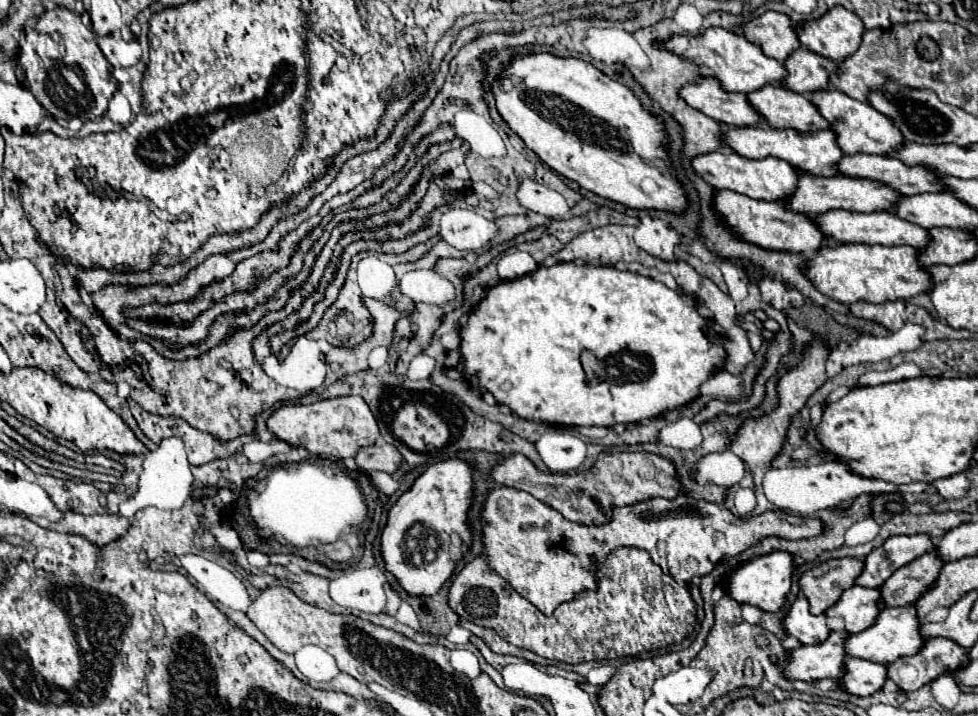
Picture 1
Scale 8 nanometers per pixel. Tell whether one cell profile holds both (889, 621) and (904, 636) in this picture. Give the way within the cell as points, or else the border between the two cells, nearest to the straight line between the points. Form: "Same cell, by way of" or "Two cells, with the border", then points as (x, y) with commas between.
Same cell, by way of (898, 627)

